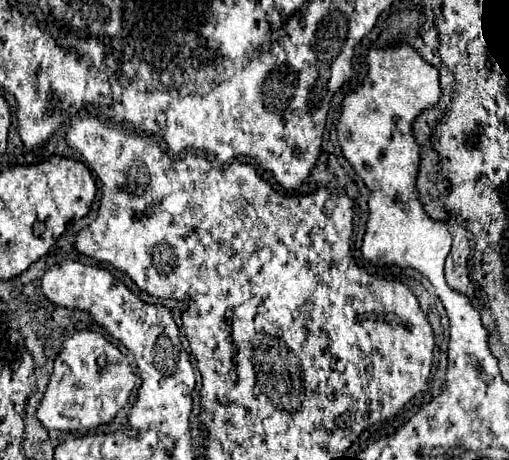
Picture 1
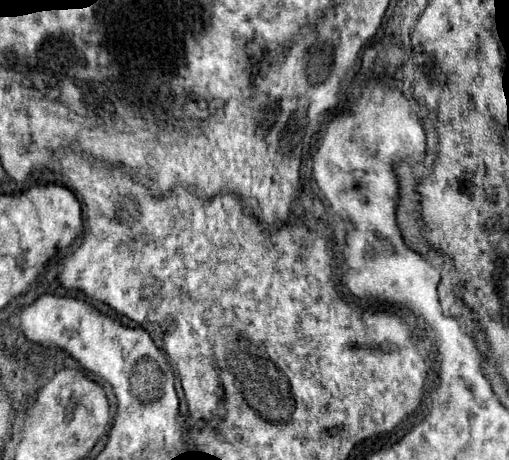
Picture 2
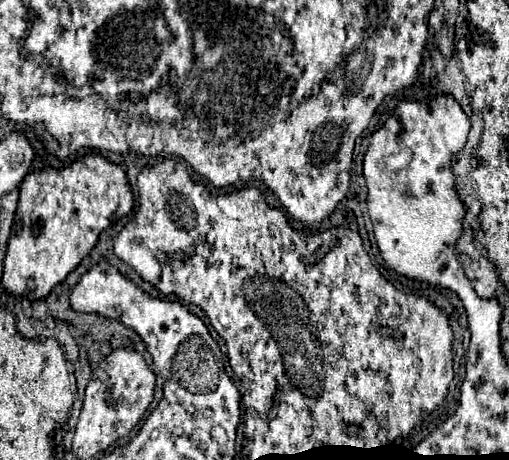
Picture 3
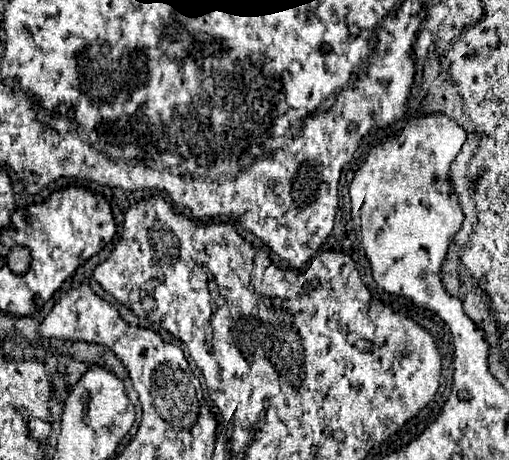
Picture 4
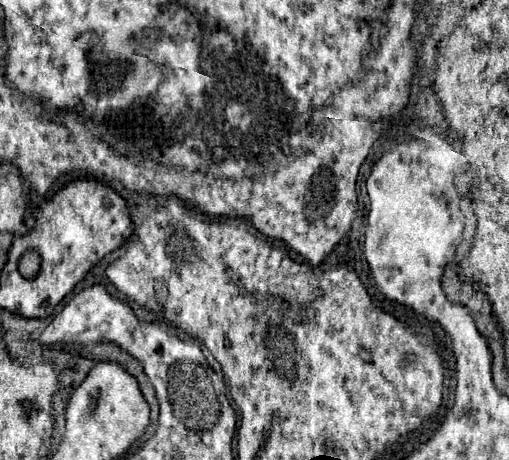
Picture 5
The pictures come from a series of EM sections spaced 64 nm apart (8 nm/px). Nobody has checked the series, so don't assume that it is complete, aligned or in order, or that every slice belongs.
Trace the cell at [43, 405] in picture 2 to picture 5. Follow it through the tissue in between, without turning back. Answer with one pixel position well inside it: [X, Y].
[107, 413]

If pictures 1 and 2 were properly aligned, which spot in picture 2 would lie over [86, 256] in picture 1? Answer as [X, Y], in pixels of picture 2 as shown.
[66, 287]

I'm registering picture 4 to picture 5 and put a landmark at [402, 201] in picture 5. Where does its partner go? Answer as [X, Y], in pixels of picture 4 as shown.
[400, 190]

